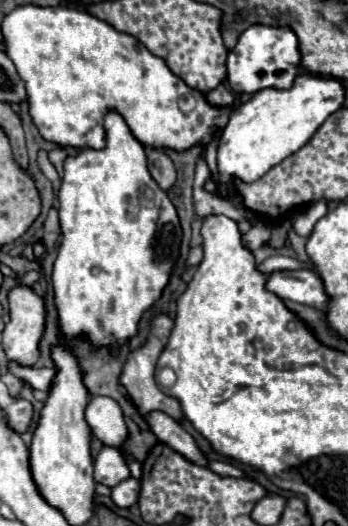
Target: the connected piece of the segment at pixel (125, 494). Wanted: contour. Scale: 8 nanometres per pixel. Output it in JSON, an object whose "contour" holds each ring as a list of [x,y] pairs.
{"contour":[[[129,477],[127,481],[121,481],[119,485],[113,487],[111,499],[117,507],[131,507],[137,503],[139,497],[139,479]]]}

